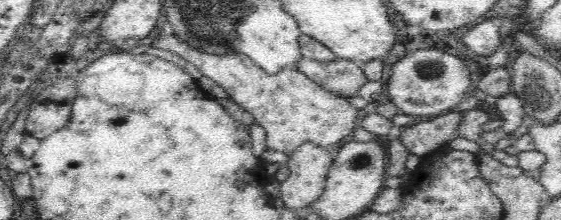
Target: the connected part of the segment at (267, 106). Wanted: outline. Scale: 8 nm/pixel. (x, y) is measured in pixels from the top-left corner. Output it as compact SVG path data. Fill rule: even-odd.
M175 34L169 38L167 36L157 38L153 42L153 48L169 50L181 56L179 62L189 63L198 68L202 76L211 78L215 84L224 88L231 101L240 104L253 115L256 124L265 128L269 150L290 155L305 142L329 147L354 132L353 128L355 124L358 124L355 119L358 108L355 108L348 99L325 90L320 84L313 82L295 68L284 68L277 74L271 75L241 53L229 52L227 56L207 54L179 40Z

